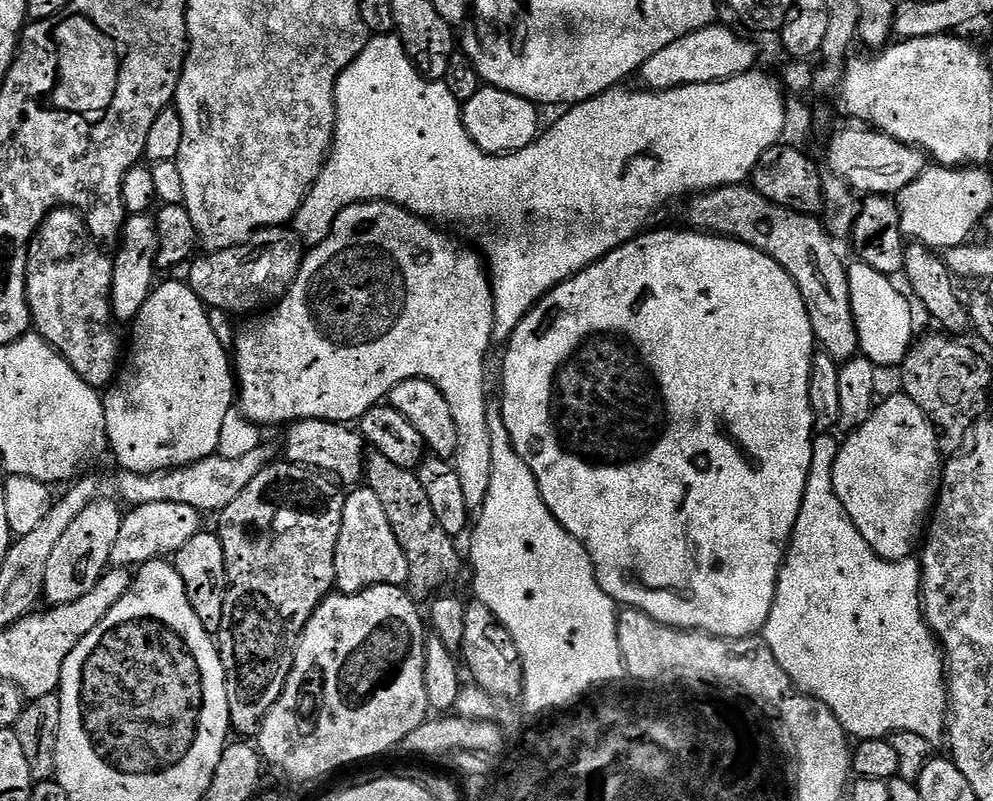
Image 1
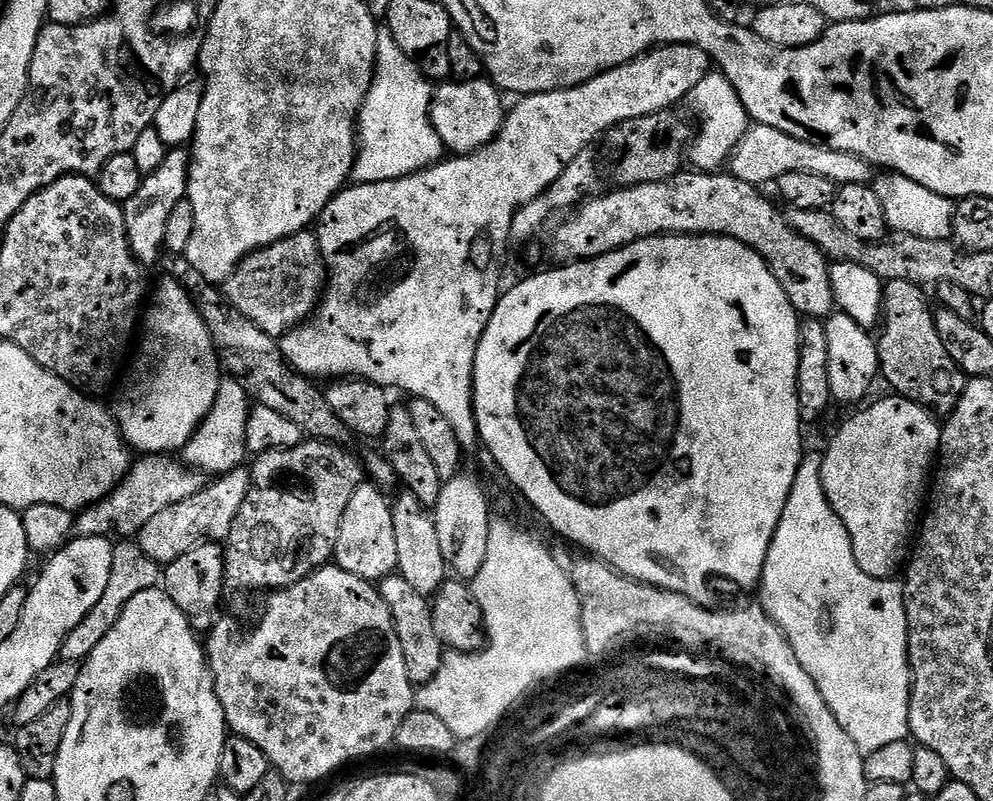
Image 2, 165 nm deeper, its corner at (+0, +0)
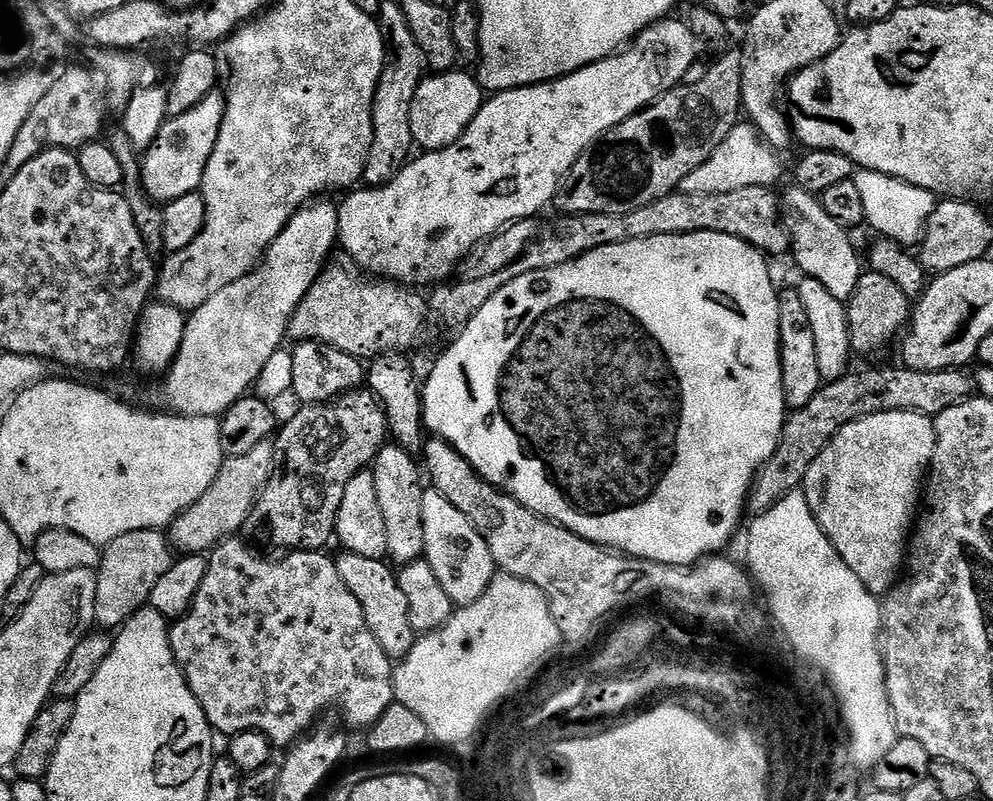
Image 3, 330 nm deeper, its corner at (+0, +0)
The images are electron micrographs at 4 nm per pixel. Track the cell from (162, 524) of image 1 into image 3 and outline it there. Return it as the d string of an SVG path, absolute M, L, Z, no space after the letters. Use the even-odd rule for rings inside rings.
M272 440L254 446L241 456L229 456L218 470L218 478L194 506L170 525L170 543L177 553L198 556L212 551L224 540L233 539L240 527L249 523L252 507L264 493L276 468L276 445Z

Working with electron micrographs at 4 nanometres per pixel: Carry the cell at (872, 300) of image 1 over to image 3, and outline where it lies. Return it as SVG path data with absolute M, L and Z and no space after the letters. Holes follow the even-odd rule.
M789 187L788 193L782 196L782 215L784 225L794 230L790 236L790 252L796 255L796 264L804 271L809 280L822 282L834 298L845 302L851 300L854 290L858 290L858 282L862 275L862 256L856 253L852 245L849 229L843 228L820 205L819 199L813 193L801 188Z

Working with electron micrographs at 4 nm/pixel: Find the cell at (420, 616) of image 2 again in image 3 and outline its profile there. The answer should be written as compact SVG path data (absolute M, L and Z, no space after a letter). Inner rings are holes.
M345 550L340 554L335 557L338 574L342 574L342 582L350 586L350 594L358 598L362 614L366 614L366 626L374 638L378 638L378 646L386 650L393 662L407 660L418 634L410 626L410 606L406 606L406 594L402 594L399 575L384 560L362 558L362 554Z

